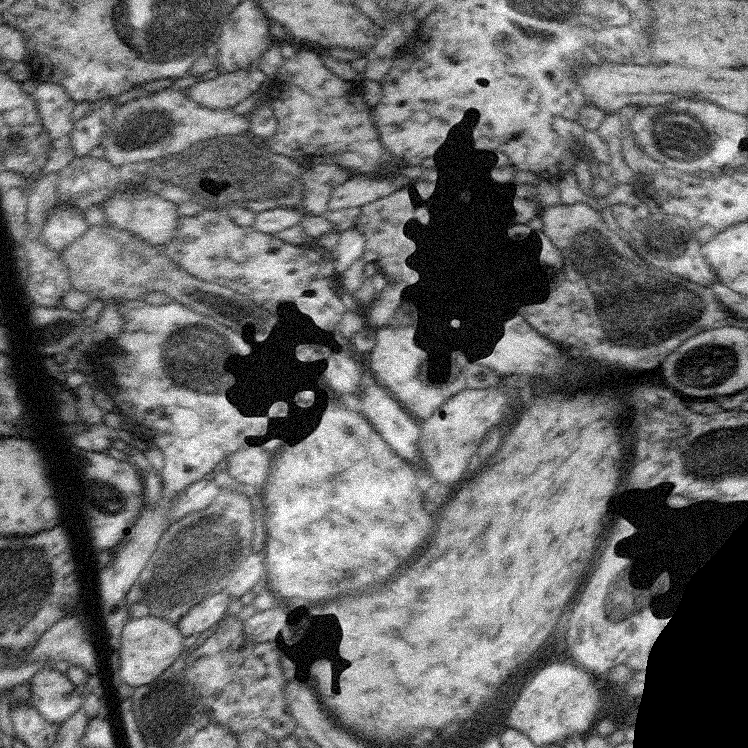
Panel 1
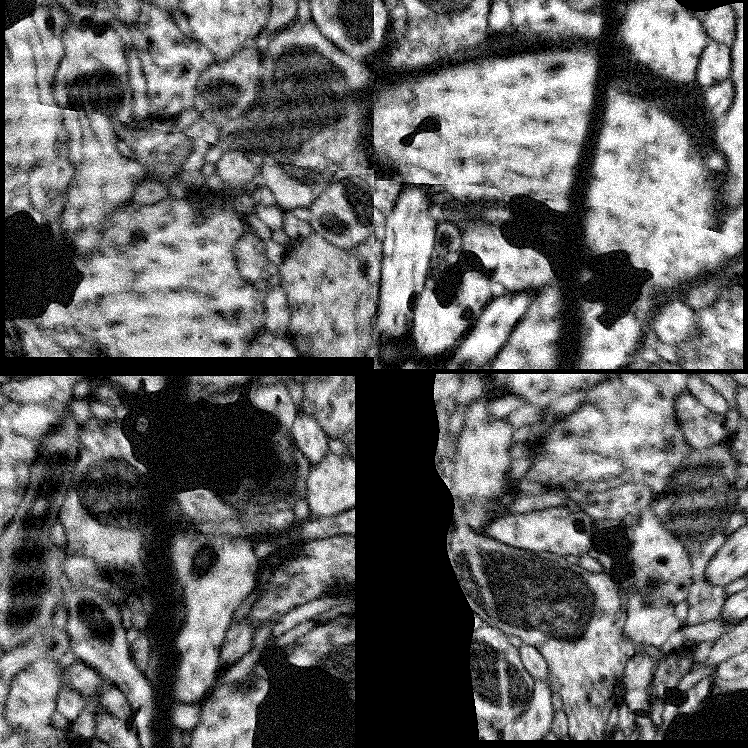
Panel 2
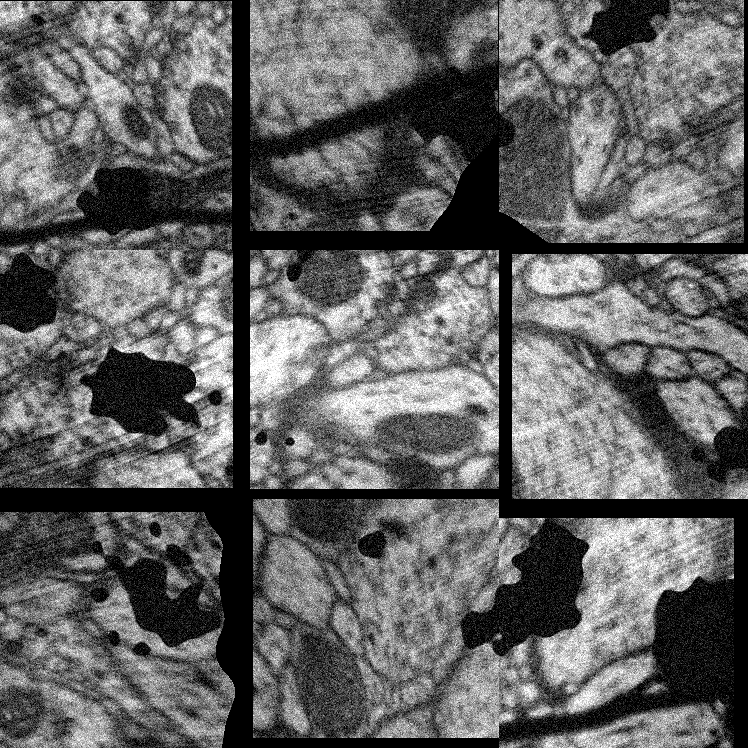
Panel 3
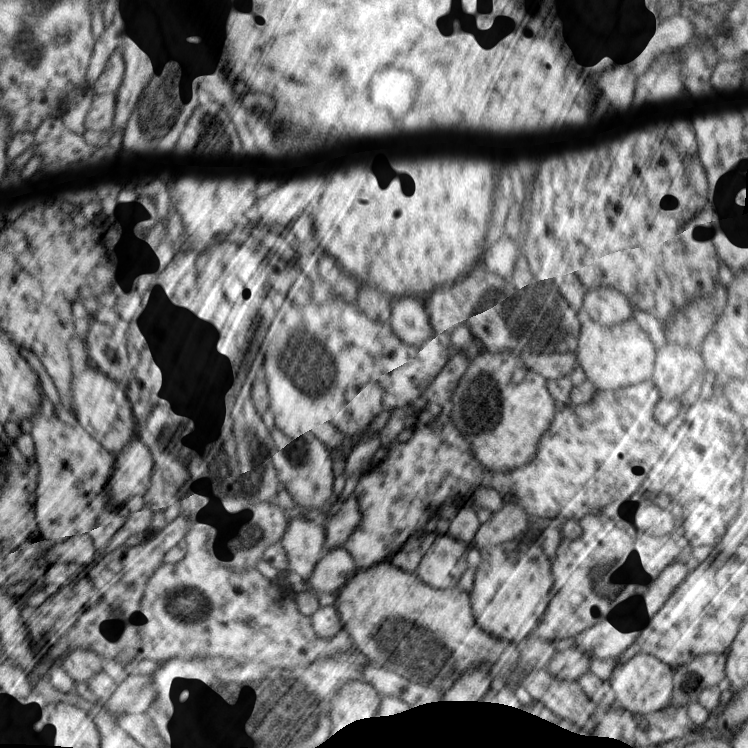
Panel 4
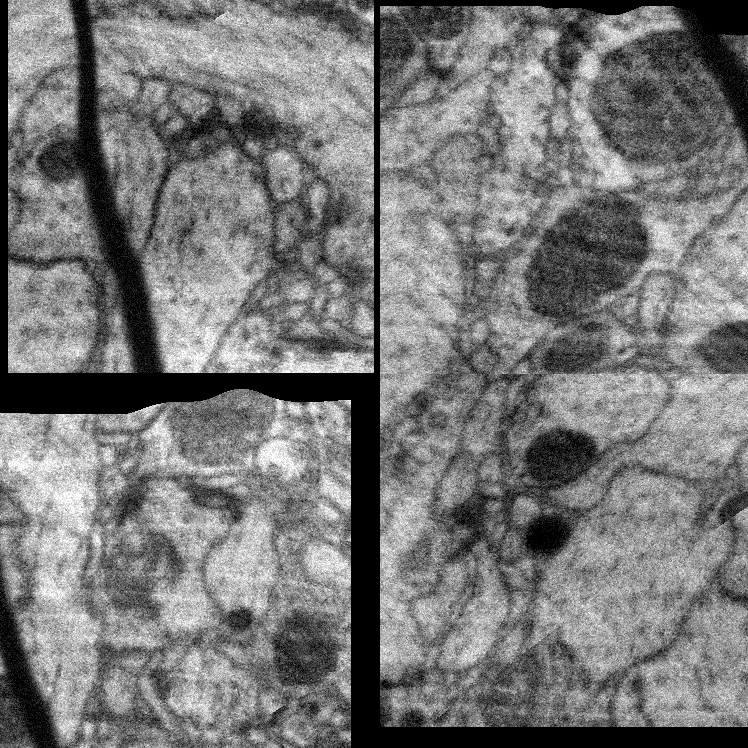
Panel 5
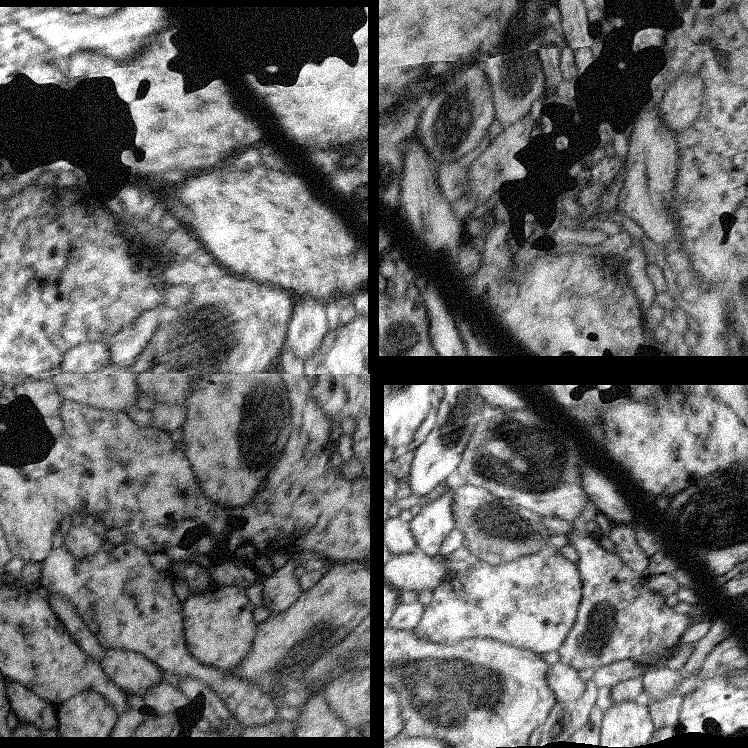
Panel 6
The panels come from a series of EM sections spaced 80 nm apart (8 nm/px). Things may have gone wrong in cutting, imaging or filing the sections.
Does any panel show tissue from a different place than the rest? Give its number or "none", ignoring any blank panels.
5

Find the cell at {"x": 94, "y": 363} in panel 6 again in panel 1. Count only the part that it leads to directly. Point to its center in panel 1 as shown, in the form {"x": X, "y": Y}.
{"x": 210, "y": 612}

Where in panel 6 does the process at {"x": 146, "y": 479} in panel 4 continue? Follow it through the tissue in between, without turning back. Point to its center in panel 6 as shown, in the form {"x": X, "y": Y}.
{"x": 607, "y": 495}

